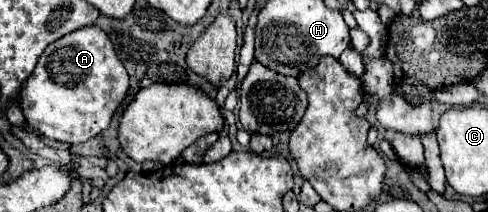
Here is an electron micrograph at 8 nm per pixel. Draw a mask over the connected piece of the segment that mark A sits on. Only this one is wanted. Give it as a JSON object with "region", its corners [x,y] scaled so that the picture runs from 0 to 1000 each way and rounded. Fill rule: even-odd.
{"region":[[[176,123],[107,198],[41,415],[41,500],[57,594],[135,679],[176,670],[213,623],[262,434],[262,340],[238,274],[217,151]]]}

